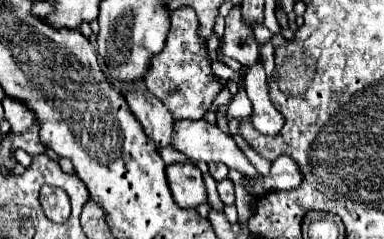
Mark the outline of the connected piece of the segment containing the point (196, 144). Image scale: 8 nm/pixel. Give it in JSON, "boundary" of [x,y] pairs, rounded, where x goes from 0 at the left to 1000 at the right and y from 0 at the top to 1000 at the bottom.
{"boundary":[[[456,498],[451,506],[451,590],[445,590],[445,615],[461,623],[466,640],[487,649],[497,674],[534,674],[534,682],[565,674],[565,682],[586,682],[596,707],[628,715],[648,749],[680,741],[669,724],[669,707],[643,674],[643,657],[633,649],[633,632],[612,607],[612,590],[596,565],[586,565],[565,523],[549,523],[534,498],[518,498],[518,506]]]}

